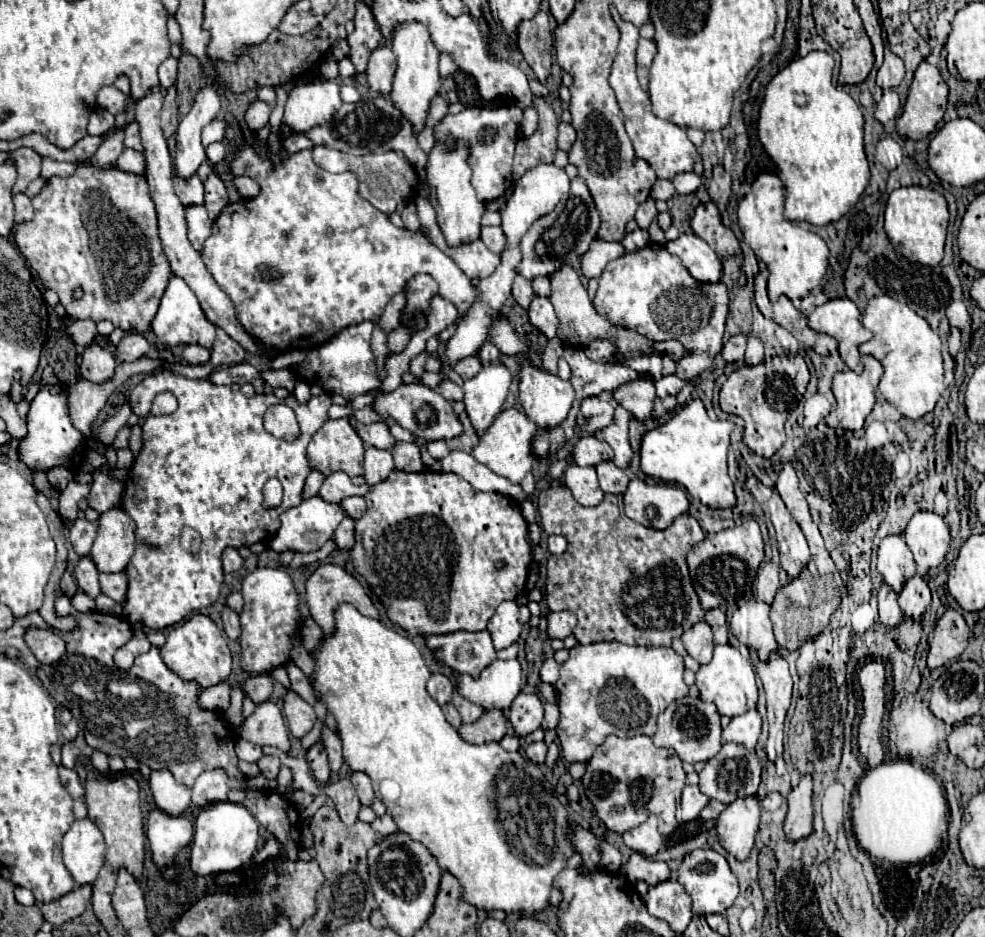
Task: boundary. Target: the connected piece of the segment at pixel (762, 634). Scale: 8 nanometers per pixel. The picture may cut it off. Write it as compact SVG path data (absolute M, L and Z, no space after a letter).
M740 598L737 601L738 610L732 614L730 632L748 648L758 652L760 660L766 660L770 652L776 652L778 644L772 634L772 624L768 620L770 606L750 598Z

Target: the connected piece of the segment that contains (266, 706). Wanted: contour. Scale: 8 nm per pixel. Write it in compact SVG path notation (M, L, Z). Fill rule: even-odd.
M262 702L256 712L242 722L240 736L256 746L276 746L282 752L290 750L290 734L284 724L282 712L274 702Z

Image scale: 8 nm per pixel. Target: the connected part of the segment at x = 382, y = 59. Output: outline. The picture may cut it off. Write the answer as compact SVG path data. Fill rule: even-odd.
M386 44L378 46L368 58L368 68L366 68L366 80L370 88L380 94L390 94L394 72L396 72L396 56L392 48Z

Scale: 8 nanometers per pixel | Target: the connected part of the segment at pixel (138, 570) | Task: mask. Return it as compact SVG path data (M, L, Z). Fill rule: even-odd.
M170 370L152 372L140 384L136 384L136 388L130 394L130 406L136 416L144 418L144 448L138 454L134 466L130 468L126 480L128 484L122 496L122 508L136 522L136 536L146 538L136 542L134 556L126 566L130 584L128 598L124 604L124 618L128 622L142 622L144 626L158 630L172 626L186 618L190 612L216 602L224 582L220 558L224 548L240 548L250 546L254 542L268 542L280 528L280 512L302 502L304 480L310 472L306 460L306 446L318 432L318 428L322 428L322 424L328 420L330 404L330 394L312 396L306 404L300 404L294 396L288 396L284 400L276 398L274 394L246 398L242 392L234 392L230 386L218 386L208 382L206 378L190 380ZM166 390L172 392L178 400L176 412L168 416L152 416L150 408L154 396ZM272 404L286 404L296 412L300 436L294 442L278 440L264 428L262 416L266 408ZM268 478L278 478L284 488L282 504L276 510L264 510L262 506L262 488ZM184 528L196 528L196 532L200 532L202 544L198 554L192 554L182 548L180 536Z

